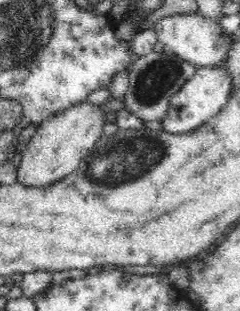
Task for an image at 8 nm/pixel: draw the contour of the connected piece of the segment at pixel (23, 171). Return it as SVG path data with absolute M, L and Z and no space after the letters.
M85 100L39 123L26 150L21 153L16 172L17 182L26 187L48 187L76 171L103 135L106 113L102 113L99 107Z

